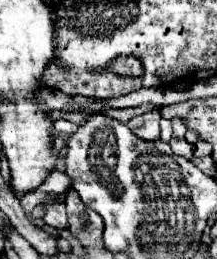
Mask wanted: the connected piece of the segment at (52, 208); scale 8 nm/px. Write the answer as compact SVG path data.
M48 203L44 221L54 227L54 229L68 229L68 219L66 219L66 207L64 203Z

